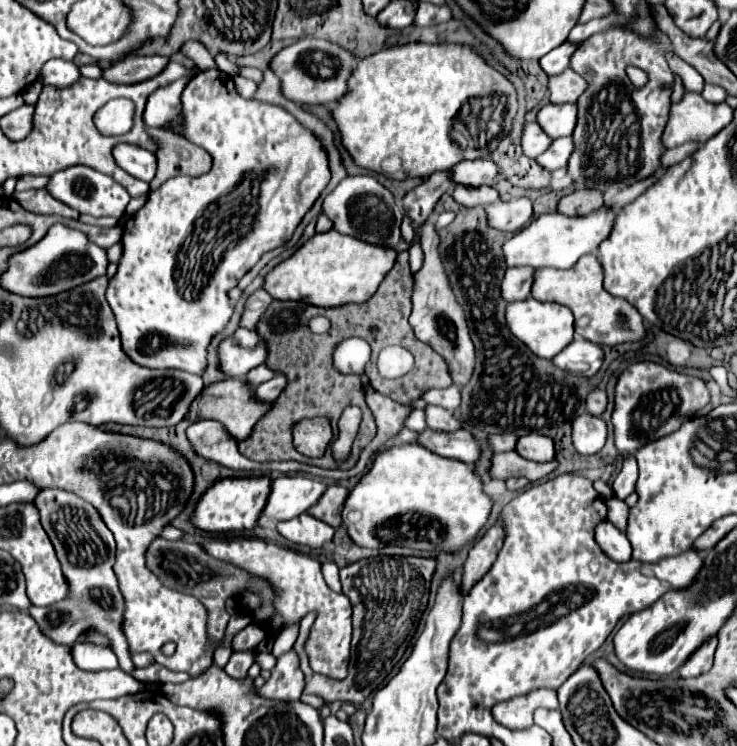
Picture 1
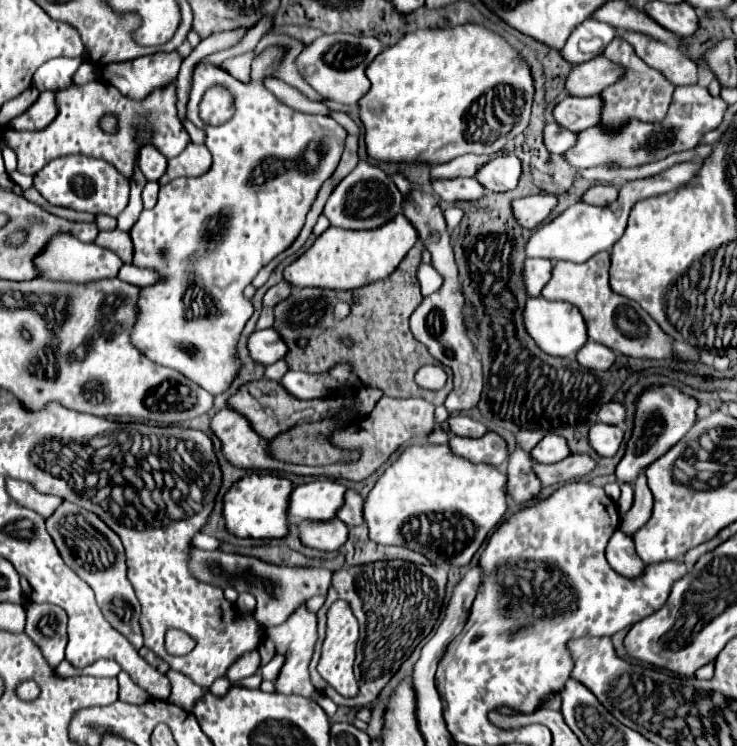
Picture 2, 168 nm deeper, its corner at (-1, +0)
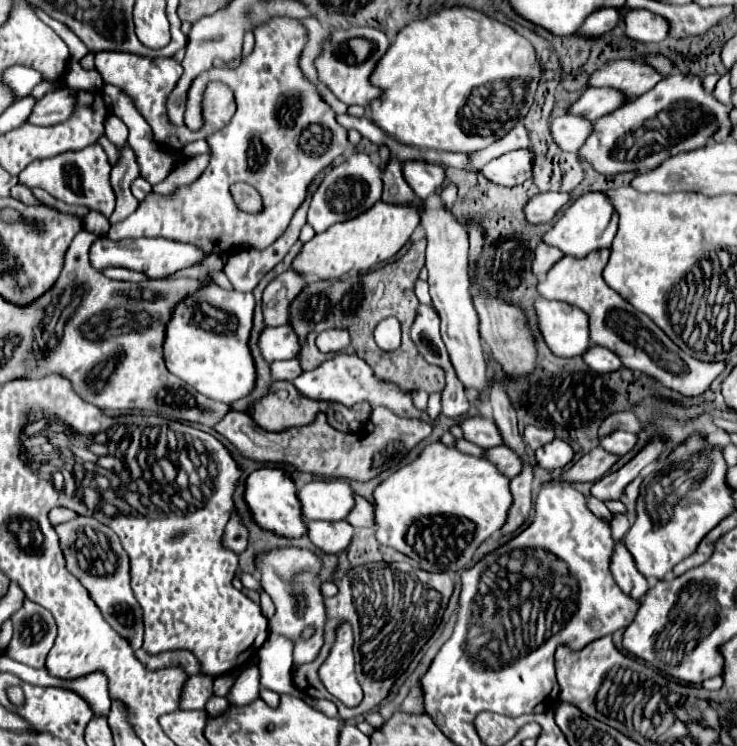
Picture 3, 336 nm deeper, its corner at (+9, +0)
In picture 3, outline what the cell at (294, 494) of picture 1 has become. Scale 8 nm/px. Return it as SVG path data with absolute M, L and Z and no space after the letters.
M315 480L299 492L305 520L345 520L353 508L353 492L343 480Z

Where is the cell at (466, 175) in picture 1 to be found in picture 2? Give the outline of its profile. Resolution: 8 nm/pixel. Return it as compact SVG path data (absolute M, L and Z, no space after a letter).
M515 154L495 158L479 170L477 178L491 192L513 190L521 178L521 160Z

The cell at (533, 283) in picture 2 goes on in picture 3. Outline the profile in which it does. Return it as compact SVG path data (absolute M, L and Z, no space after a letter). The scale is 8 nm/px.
M541 244L537 246L535 250L535 256L533 256L533 262L531 262L531 270L533 274L537 274L537 278L543 278L547 274L547 270L561 258L563 254L553 248L553 246L547 246L547 244Z

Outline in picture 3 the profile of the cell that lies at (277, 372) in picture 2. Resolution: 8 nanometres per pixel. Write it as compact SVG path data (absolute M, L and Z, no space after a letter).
M295 358L271 364L271 378L273 380L293 380L299 374L301 374L301 366Z

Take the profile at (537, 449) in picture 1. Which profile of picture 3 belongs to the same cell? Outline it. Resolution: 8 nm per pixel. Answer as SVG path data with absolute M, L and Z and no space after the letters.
M555 438L553 442L541 446L535 450L535 458L537 458L537 466L543 470L555 470L555 468L563 468L571 462L573 454L571 454L571 446L565 440Z

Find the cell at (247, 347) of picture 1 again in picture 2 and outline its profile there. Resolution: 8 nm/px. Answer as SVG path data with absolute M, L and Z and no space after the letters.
M269 328L269 330L257 330L251 334L249 352L257 362L269 366L281 360L289 352L289 348L283 342L283 338L277 334L277 330Z

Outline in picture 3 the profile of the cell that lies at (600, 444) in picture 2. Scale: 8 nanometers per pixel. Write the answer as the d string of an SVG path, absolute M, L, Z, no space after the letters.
M617 430L617 432L613 432L613 434L603 436L603 438L599 440L599 446L605 448L605 450L609 450L611 454L623 456L623 454L627 454L627 452L633 448L635 440L637 440L635 434L631 434L631 432L619 432L619 430Z

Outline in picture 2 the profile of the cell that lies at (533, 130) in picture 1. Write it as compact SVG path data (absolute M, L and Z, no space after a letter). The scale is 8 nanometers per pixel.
M549 122L545 130L545 142L553 154L565 154L569 148L577 144L577 132L571 132L559 126L557 122Z

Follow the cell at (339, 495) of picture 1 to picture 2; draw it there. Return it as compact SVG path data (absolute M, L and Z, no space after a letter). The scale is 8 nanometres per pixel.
M347 490L347 502L343 504L343 510L339 510L337 518L343 520L343 522L347 522L349 528L363 524L365 522L363 520L363 502L365 500L363 500L363 496L359 492Z

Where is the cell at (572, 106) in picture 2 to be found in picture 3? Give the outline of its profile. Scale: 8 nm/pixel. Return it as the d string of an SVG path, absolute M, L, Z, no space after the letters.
M587 88L573 106L569 106L569 114L579 114L581 118L597 120L599 116L605 116L623 104L623 94L619 90L611 88Z

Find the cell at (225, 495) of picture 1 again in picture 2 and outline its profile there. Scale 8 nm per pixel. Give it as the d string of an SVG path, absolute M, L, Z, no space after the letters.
M253 474L241 478L223 498L223 516L227 528L239 538L285 538L289 534L287 506L293 484L287 478L271 474Z

